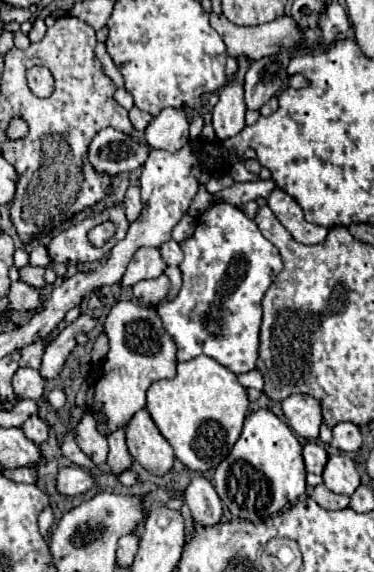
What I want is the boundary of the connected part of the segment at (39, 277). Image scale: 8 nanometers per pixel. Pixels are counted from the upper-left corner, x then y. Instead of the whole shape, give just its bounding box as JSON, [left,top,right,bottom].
[20,264,44,288]

